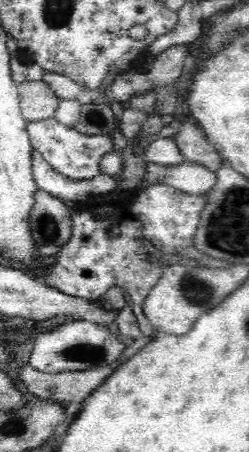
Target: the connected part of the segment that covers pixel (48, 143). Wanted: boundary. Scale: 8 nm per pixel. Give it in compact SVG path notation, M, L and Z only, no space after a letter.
M54 119L32 121L27 131L33 151L37 151L58 173L70 180L86 180L100 173L100 159L104 154L116 152L112 133L90 136L78 132L74 127L66 126Z

